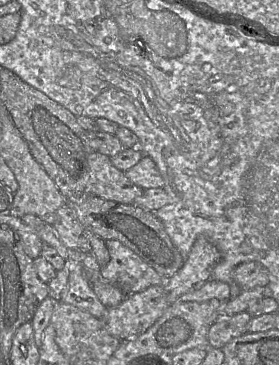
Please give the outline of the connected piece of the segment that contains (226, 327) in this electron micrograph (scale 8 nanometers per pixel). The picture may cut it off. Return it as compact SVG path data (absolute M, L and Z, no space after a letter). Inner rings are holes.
M247 311L220 317L209 329L208 346L222 349L232 339L249 332L251 318Z

